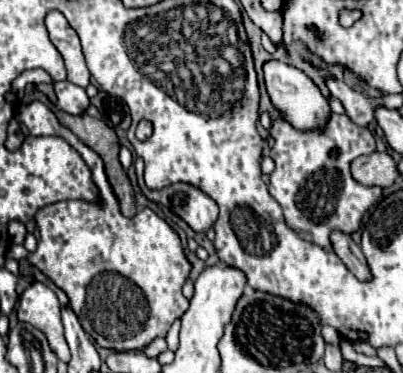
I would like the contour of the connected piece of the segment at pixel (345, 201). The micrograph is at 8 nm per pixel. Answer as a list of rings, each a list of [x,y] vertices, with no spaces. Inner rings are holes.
[[[332,113],[326,135],[294,131],[286,121],[276,119],[270,127],[274,137],[272,161],[276,163],[270,175],[268,191],[280,203],[286,225],[304,241],[310,241],[326,251],[334,251],[330,235],[334,231],[352,235],[360,231],[364,213],[382,199],[382,187],[364,187],[350,175],[350,161],[376,151],[370,129],[352,123],[346,115]]]

